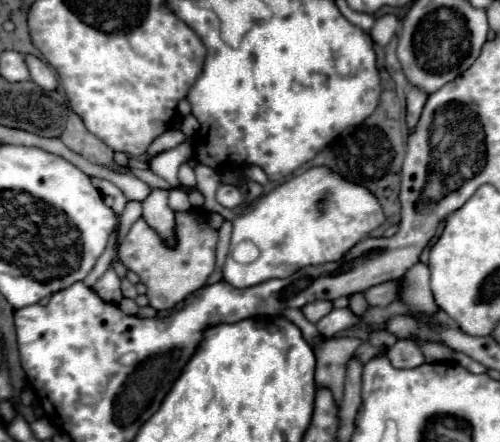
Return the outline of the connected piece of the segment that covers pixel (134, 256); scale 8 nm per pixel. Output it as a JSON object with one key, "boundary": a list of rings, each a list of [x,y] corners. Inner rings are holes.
{"boundary":[[[194,208],[190,212],[176,212],[176,232],[178,244],[170,248],[168,244],[162,244],[162,236],[158,236],[158,232],[154,232],[146,220],[138,218],[118,246],[120,260],[128,270],[140,276],[140,282],[148,288],[146,294],[150,298],[150,306],[156,310],[174,308],[190,292],[202,288],[216,264],[218,230],[208,224],[204,210]]]}

